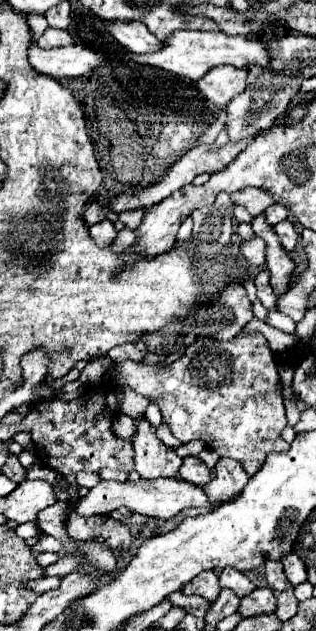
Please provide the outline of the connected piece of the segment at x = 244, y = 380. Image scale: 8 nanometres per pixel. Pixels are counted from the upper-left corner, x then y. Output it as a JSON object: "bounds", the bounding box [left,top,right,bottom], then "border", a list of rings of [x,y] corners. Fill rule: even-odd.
{"bounds":[114,333,290,477],"border":[[[238,333],[238,337],[226,343],[198,339],[186,349],[186,353],[178,361],[162,369],[138,361],[124,361],[114,369],[114,377],[118,383],[130,385],[146,399],[156,401],[162,411],[162,421],[170,427],[172,435],[180,443],[198,439],[220,457],[232,457],[240,461],[240,465],[250,477],[262,469],[268,453],[280,453],[290,449],[290,443],[286,443],[280,435],[286,427],[286,415],[278,389],[278,365],[274,363],[274,353],[270,351],[268,341],[262,333]]]}

